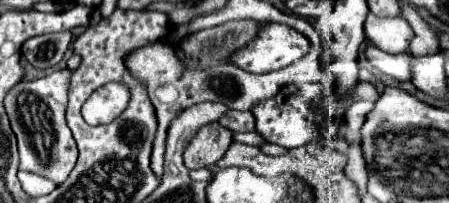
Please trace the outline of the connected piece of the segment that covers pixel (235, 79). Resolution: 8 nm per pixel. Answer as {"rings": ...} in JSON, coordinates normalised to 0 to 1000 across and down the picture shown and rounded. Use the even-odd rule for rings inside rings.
{"rings":[[[330,222],[330,232],[312,232],[303,251],[290,251],[276,281],[276,310],[285,330],[285,360],[298,389],[325,409],[330,478],[334,478],[343,537],[347,537],[352,645],[347,645],[347,685],[343,685],[343,724],[339,724],[339,783],[334,783],[334,823],[339,823],[347,872],[361,872],[361,764],[365,764],[370,635],[374,635],[379,596],[401,547],[437,517],[437,507],[454,507],[454,498],[490,498],[508,537],[552,547],[552,537],[561,537],[561,517],[570,498],[588,498],[588,488],[615,468],[615,448],[633,409],[713,399],[713,379],[717,379],[717,399],[739,399],[739,379],[731,379],[722,350],[713,360],[713,271],[704,251],[690,251],[668,300],[659,300],[659,310],[633,330],[633,340],[601,350],[601,360],[588,360],[588,369],[552,360],[552,350],[526,330],[526,320],[512,320],[512,310],[481,320],[481,330],[459,330],[459,340],[423,340],[401,291],[392,291],[388,241],[374,232],[374,222]]]}

